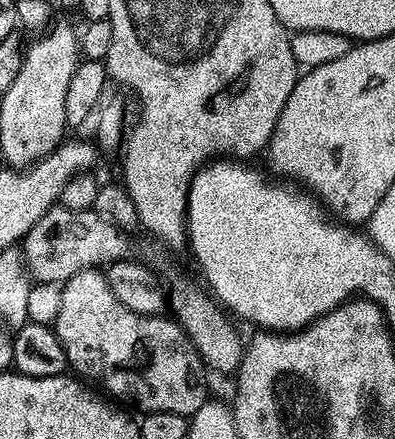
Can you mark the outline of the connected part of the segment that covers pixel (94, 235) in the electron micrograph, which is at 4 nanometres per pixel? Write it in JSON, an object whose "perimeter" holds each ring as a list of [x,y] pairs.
{"perimeter":[[[58,204],[41,217],[31,232],[27,232],[23,240],[25,265],[37,282],[64,284],[68,278],[84,270],[96,270],[128,259],[129,238],[126,231],[117,230],[93,209],[69,210]]]}

